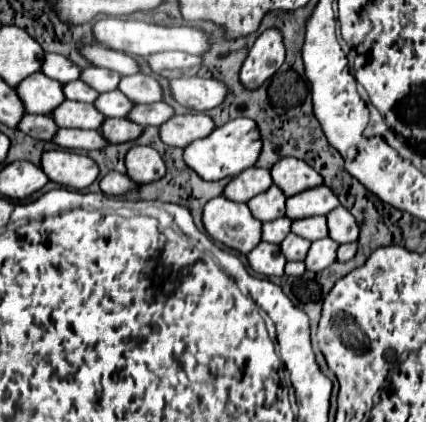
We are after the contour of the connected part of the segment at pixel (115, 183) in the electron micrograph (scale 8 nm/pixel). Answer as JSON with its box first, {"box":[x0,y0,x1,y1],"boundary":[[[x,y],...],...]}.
{"box":[99,171,137,195],"boundary":[[[109,171],[109,173],[101,179],[99,187],[101,187],[101,191],[107,193],[107,195],[123,195],[123,193],[127,193],[129,189],[133,189],[133,187],[137,187],[137,185],[135,185],[127,175],[121,175],[121,173],[117,173],[117,171]]]}

